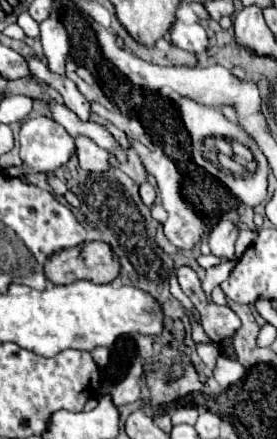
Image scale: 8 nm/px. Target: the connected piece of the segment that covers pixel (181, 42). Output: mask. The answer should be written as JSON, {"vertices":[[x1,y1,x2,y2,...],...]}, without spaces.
{"vertices":[[181,19,173,21,173,27,169,31,171,43,179,49,185,49,189,53,201,53,207,47,207,35,205,29,199,23,187,25]]}

